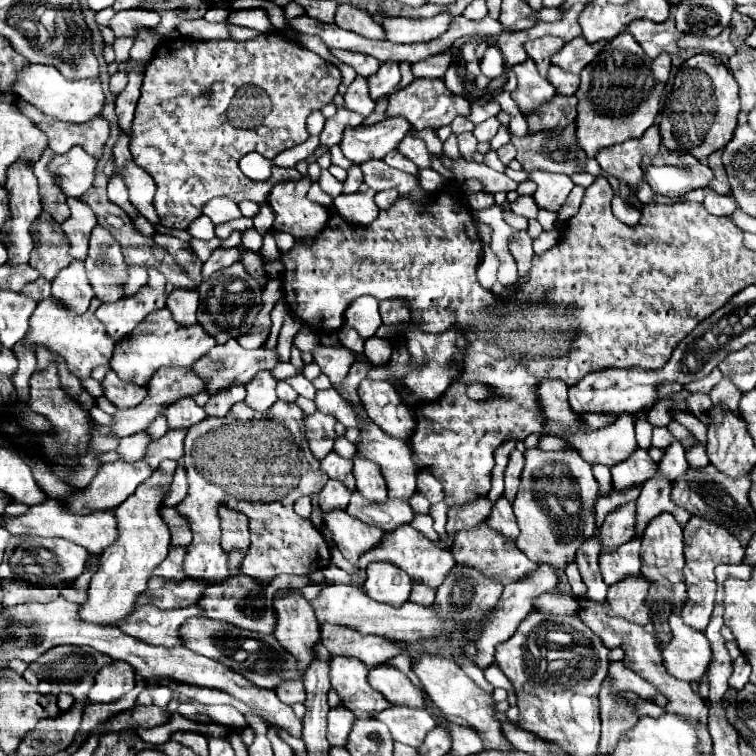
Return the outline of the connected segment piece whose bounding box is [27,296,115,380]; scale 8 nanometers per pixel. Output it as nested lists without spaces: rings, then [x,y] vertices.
[[[53,296],[39,300],[39,304],[31,316],[31,328],[29,328],[27,336],[29,336],[29,342],[33,342],[33,346],[47,346],[47,348],[59,352],[61,356],[65,356],[69,370],[81,380],[91,378],[93,368],[97,368],[101,364],[109,364],[109,360],[113,356],[113,346],[115,346],[115,342],[107,336],[105,326],[95,318],[95,314],[91,310],[77,316],[73,310],[69,310],[65,304],[61,304]]]

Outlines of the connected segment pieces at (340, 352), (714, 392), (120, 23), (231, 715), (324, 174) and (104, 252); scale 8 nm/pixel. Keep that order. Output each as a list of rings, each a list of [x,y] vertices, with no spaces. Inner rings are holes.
[[[319,346],[313,352],[315,362],[323,370],[323,374],[329,376],[329,380],[335,388],[341,386],[341,382],[345,380],[347,372],[349,372],[349,364],[353,362],[353,356],[355,356],[355,352],[351,352],[349,348],[343,348],[343,346],[335,346],[335,348]]]
[[[723,376],[721,382],[711,388],[709,398],[711,398],[713,404],[721,404],[723,408],[737,412],[737,400],[741,398],[741,390],[729,380],[729,376]]]
[[[125,10],[117,12],[115,18],[111,20],[111,28],[117,38],[121,36],[135,36],[143,28],[153,28],[160,22],[159,12],[153,10]]]
[[[207,706],[207,718],[229,728],[247,728],[247,720],[233,706]]]
[[[321,170],[321,176],[319,176],[319,186],[323,192],[327,192],[331,198],[337,198],[341,194],[341,182],[335,180],[327,170]]]
[[[97,224],[91,232],[85,268],[89,284],[93,286],[97,298],[101,298],[103,302],[123,298],[121,284],[127,280],[127,274],[121,246],[113,238],[113,234],[101,224]]]

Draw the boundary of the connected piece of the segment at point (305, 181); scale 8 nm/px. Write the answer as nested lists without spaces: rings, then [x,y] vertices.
[[[303,176],[297,182],[279,182],[269,194],[269,206],[275,212],[273,230],[287,232],[293,238],[317,236],[329,220],[329,210],[307,198],[311,178]]]

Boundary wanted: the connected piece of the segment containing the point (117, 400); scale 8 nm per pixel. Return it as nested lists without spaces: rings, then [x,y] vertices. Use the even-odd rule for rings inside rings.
[[[109,372],[105,376],[103,386],[105,386],[105,398],[109,402],[113,402],[121,410],[129,410],[129,408],[139,406],[145,400],[145,396],[147,396],[147,388],[145,386],[137,386],[133,382],[121,380],[115,372]]]

